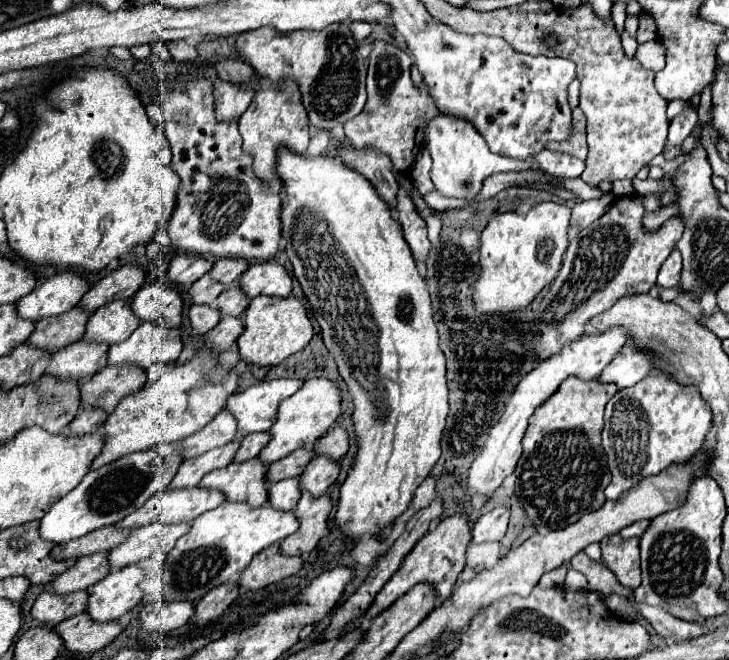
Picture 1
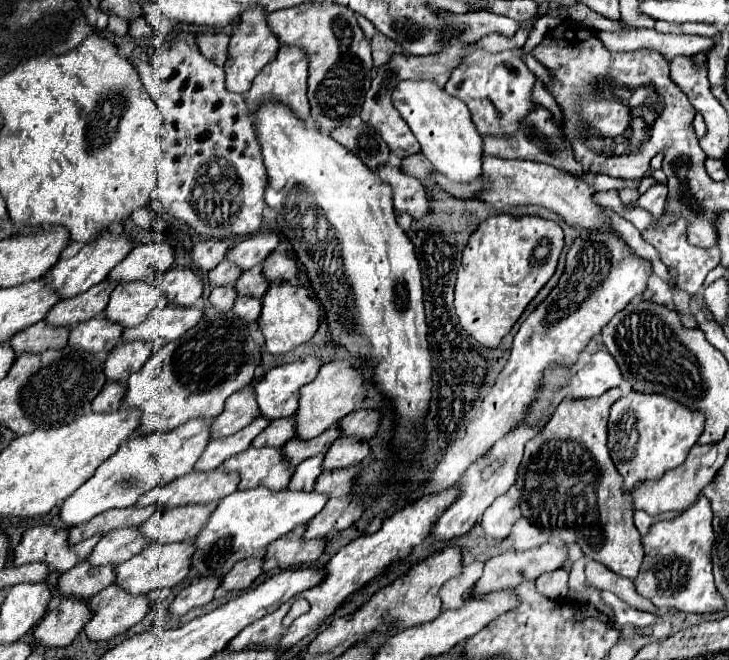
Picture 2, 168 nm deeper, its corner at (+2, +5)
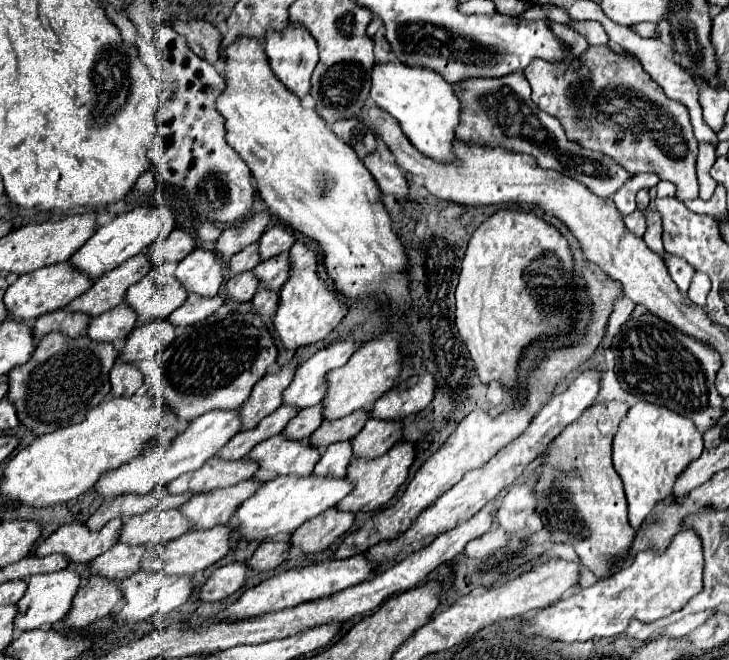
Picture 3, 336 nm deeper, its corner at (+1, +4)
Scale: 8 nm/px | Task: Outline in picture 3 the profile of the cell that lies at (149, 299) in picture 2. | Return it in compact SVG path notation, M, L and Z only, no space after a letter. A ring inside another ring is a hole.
M152 269L140 283L126 293L126 303L138 313L138 323L148 323L158 317L168 317L188 297L188 291L174 275L162 269Z

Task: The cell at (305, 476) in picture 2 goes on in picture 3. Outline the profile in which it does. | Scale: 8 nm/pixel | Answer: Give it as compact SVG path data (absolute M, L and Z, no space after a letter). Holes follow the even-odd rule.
M340 441L326 447L322 453L318 465L314 467L314 475L332 475L332 477L344 477L346 469L352 461L352 441Z

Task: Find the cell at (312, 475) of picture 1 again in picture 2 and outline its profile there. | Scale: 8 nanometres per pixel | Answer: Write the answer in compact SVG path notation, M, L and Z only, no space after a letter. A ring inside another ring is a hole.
M337 438L333 446L325 452L323 470L339 470L359 464L369 454L367 440L355 440L355 438Z

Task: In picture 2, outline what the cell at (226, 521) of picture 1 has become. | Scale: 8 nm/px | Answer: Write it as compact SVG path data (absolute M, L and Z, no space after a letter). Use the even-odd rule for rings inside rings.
M263 486L251 490L237 490L223 498L207 524L201 528L197 538L193 540L195 552L191 556L189 584L205 578L205 562L207 562L207 578L209 576L225 576L235 562L245 560L261 550L265 550L271 542L291 532L295 526L307 524L321 506L325 506L325 494L317 492L293 492L293 490L267 490Z

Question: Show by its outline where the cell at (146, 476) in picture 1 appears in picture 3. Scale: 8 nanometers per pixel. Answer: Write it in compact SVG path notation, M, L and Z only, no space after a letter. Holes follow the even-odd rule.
M222 409L208 411L208 413L200 415L198 419L190 421L186 431L180 433L174 439L170 449L162 451L160 447L150 447L146 453L142 453L140 457L136 457L130 463L122 465L120 469L114 469L114 471L106 473L96 483L96 493L102 495L104 499L124 495L124 493L146 495L156 485L168 485L172 479L176 479L176 477L180 477L184 473L200 469L206 463L206 459L216 455L236 433L240 433L240 429L242 429L242 423L240 423L238 411L222 411Z

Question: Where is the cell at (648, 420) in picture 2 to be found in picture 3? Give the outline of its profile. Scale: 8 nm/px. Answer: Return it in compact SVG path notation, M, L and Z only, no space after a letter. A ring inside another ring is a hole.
M640 401L628 411L614 439L614 469L622 477L628 499L630 525L634 529L644 523L658 501L672 497L676 479L690 461L702 455L702 447L702 433L694 427L694 423L666 407Z

